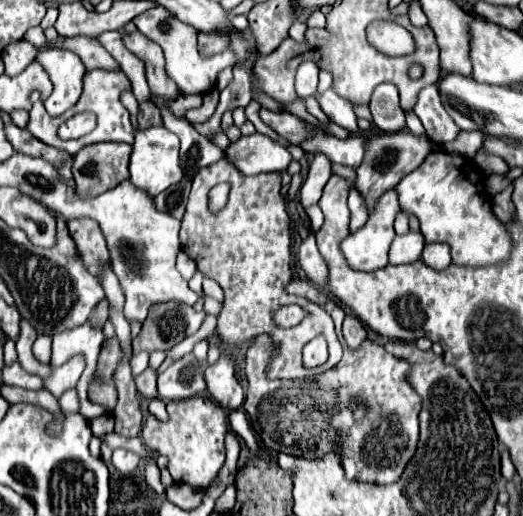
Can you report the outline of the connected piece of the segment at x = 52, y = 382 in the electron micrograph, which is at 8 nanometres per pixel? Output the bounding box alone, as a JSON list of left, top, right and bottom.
[44,356,84,398]

